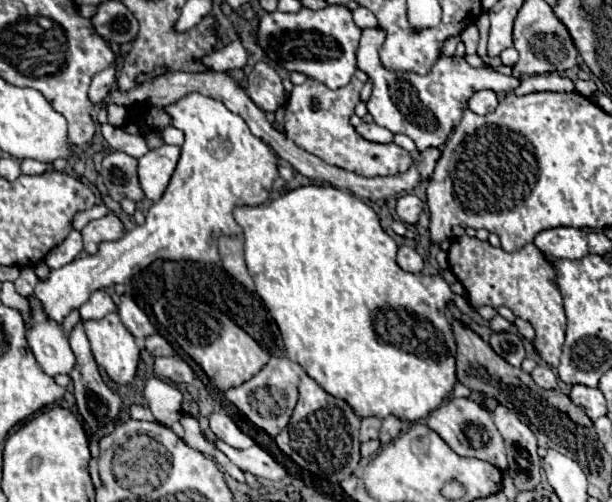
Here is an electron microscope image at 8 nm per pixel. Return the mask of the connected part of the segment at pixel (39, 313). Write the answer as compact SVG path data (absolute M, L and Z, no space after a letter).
M31 294L27 300L31 304L33 324L27 328L25 334L31 352L35 354L45 374L49 376L69 374L71 368L75 366L75 356L71 354L67 334L63 334L63 326L51 322L51 318L43 314L43 306L39 306L35 294Z

